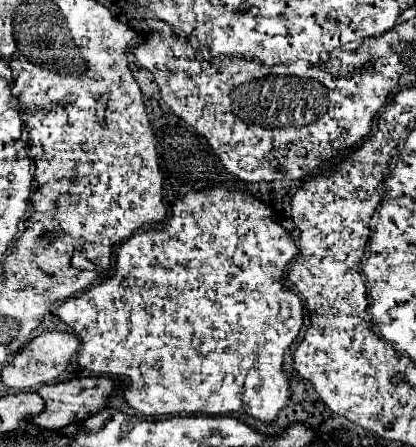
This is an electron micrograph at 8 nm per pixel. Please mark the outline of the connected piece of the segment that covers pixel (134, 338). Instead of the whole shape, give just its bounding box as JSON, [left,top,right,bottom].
[56,187,304,423]

